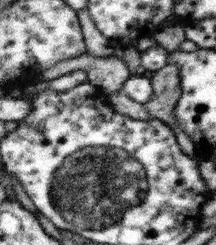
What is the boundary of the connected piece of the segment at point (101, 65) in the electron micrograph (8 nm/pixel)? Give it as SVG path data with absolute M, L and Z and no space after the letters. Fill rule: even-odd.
M82 52L74 56L74 60L62 60L62 64L54 64L54 68L47 68L46 72L38 72L38 82L52 80L75 70L85 71L86 81L106 89L107 94L120 92L122 83L130 75L126 63L117 57L94 57Z

